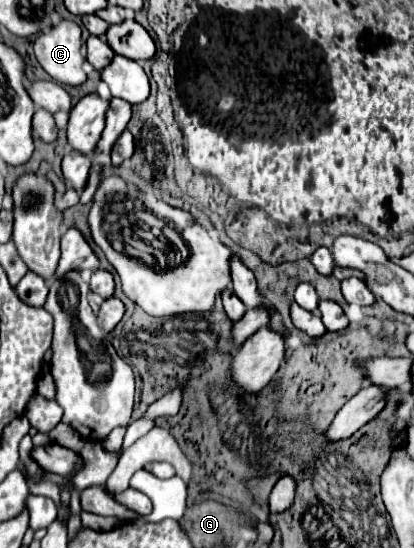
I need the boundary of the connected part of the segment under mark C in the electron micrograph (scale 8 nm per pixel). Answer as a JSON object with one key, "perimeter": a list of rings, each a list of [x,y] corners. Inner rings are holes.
{"perimeter":[[[59,21],[51,33],[43,33],[35,41],[35,57],[57,83],[79,87],[87,79],[81,69],[85,61],[81,53],[81,29],[73,21]]]}

